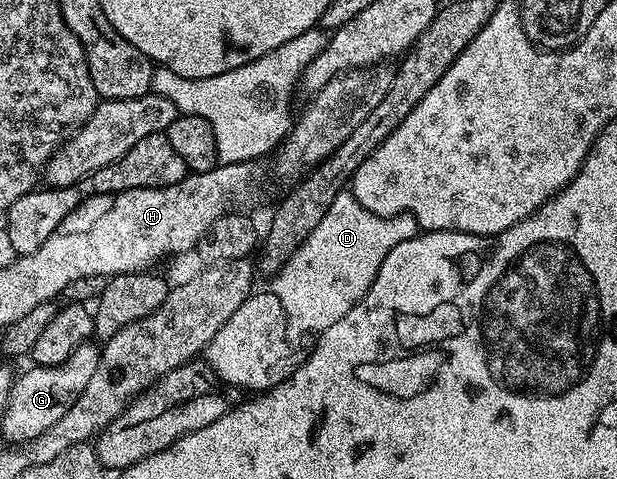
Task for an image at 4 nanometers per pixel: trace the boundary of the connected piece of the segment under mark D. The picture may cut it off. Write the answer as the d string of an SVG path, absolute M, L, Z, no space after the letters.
M353 193L338 195L336 201L328 205L328 213L324 213L320 225L312 229L308 241L304 241L304 245L296 249L288 265L284 265L284 269L280 269L277 275L273 276L272 290L276 297L280 297L280 305L284 305L289 326L294 329L299 327L302 331L321 333L336 325L336 321L340 321L340 317L344 317L348 309L355 307L366 296L372 281L376 281L376 273L380 273L380 265L386 254L396 249L400 241L408 241L419 234L419 231L418 223L410 215L394 215L391 219L384 219L368 213L368 209L364 209L364 205L356 201Z

